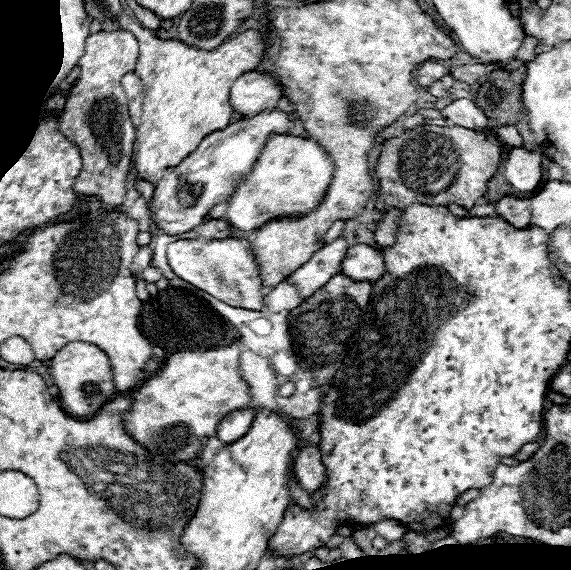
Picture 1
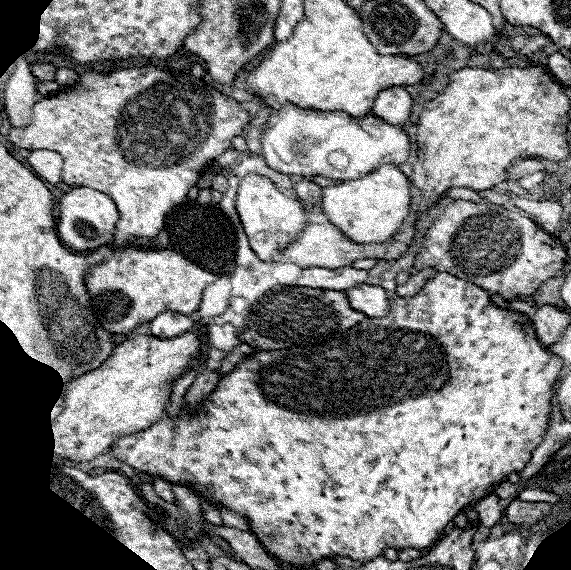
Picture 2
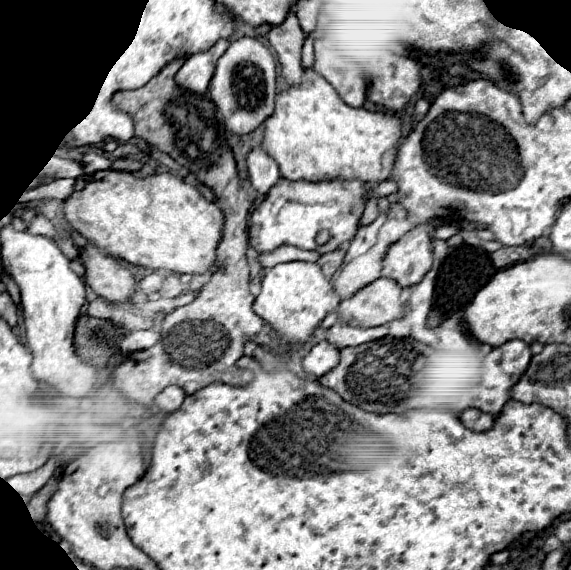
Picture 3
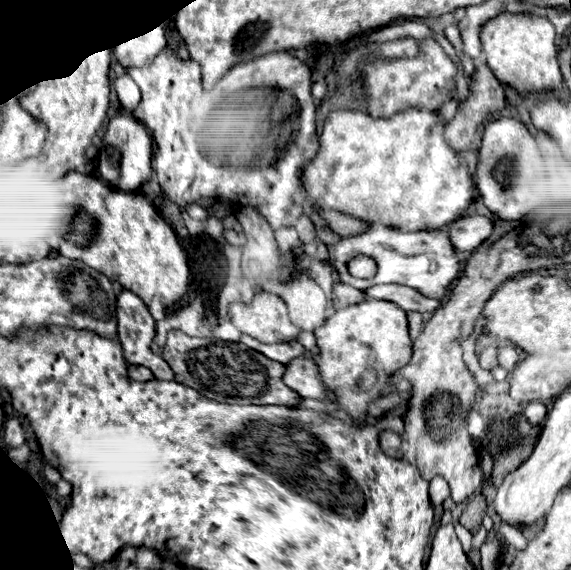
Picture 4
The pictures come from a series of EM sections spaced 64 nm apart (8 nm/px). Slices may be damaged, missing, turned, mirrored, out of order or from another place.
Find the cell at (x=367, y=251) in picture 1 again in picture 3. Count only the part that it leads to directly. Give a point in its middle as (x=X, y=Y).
(x=324, y=357)

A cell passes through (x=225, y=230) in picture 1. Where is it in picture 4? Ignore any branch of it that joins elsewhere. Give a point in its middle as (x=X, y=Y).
(x=343, y=297)

